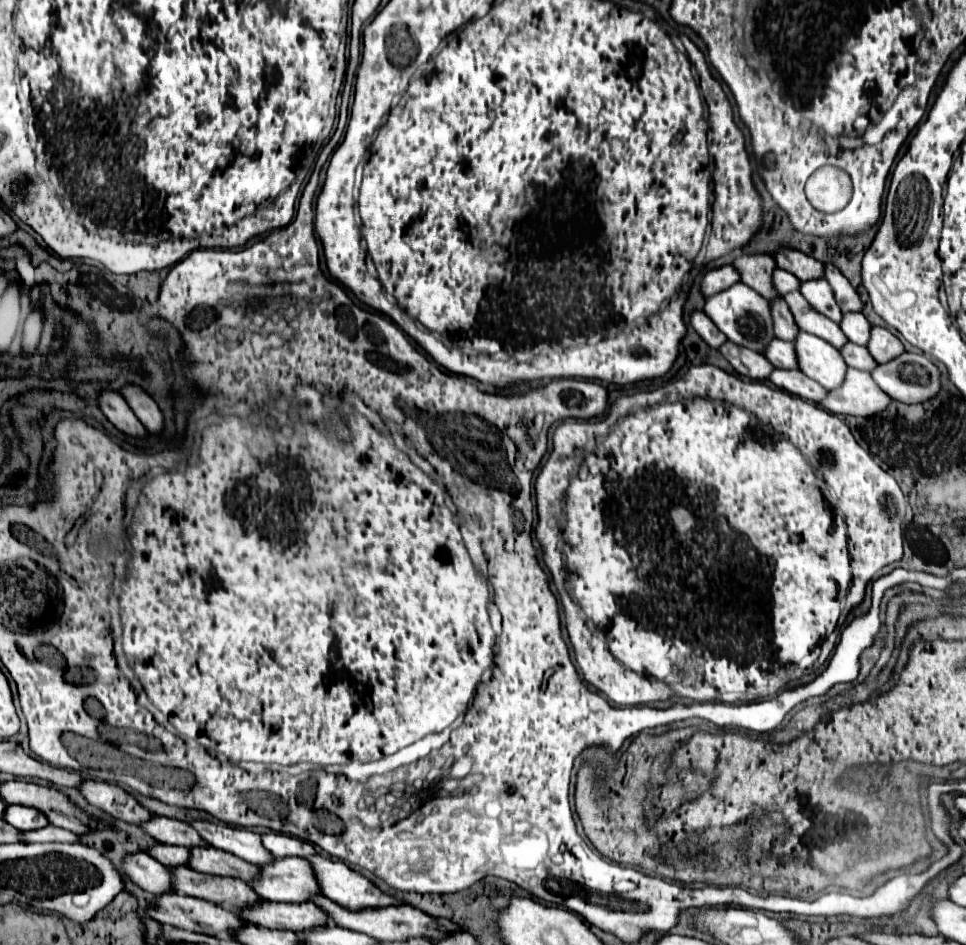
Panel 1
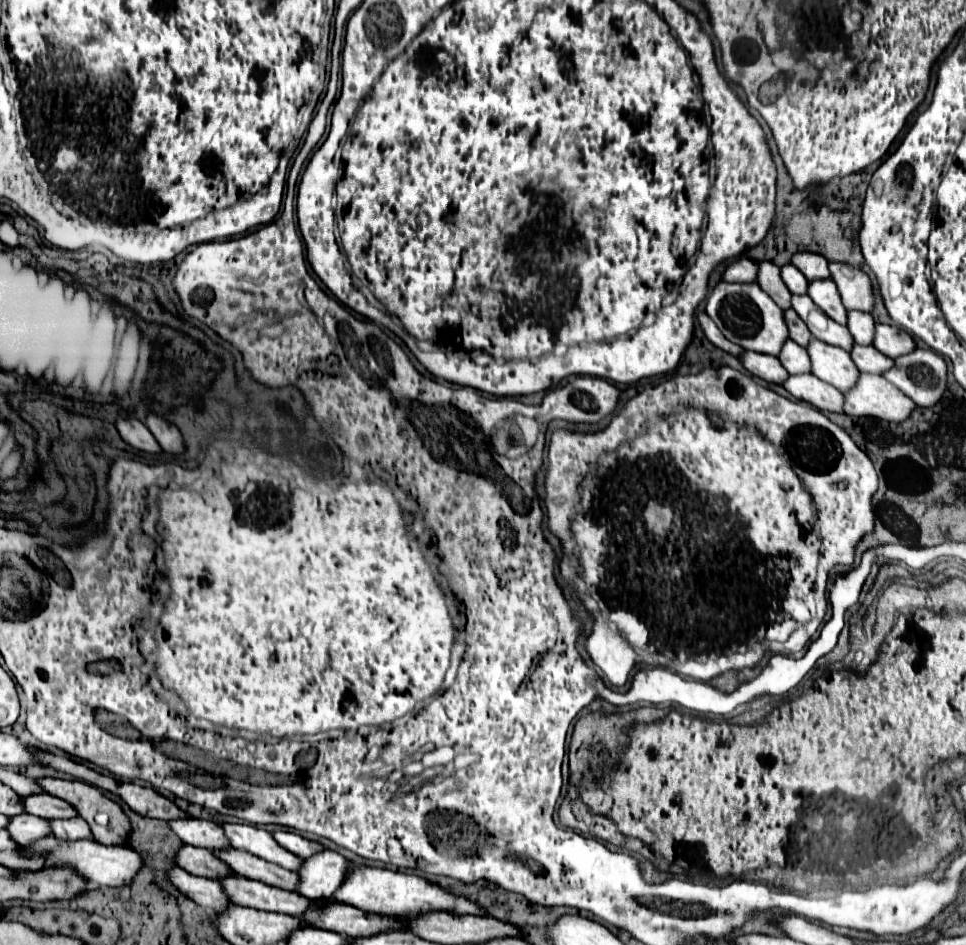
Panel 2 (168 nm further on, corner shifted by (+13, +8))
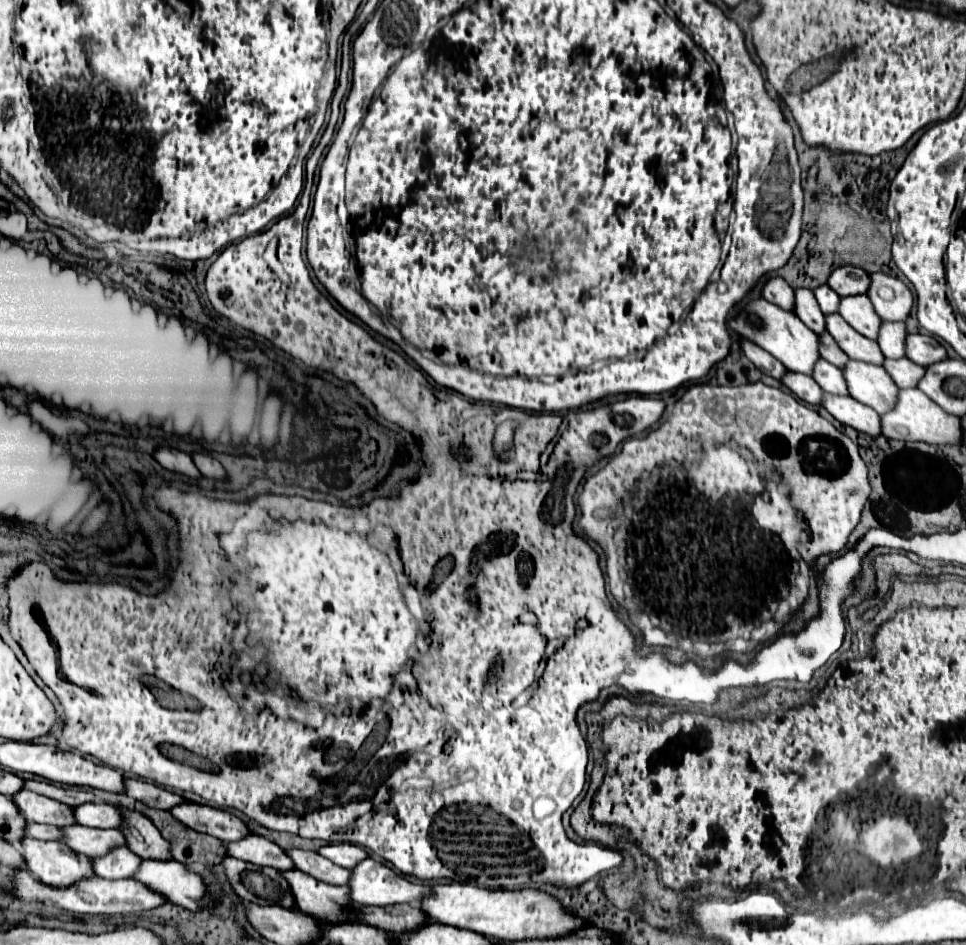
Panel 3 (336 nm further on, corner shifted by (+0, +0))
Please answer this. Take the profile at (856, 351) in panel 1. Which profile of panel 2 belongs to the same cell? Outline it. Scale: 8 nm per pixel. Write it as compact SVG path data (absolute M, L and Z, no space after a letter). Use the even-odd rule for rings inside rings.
M853 344L853 348L851 348L849 354L851 354L851 360L855 362L855 366L859 370L865 370L865 372L883 374L885 370L889 370L893 366L893 360L881 356L877 350L873 350L873 346Z

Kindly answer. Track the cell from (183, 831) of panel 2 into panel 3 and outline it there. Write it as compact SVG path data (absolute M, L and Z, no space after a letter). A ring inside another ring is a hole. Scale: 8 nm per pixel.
M246 836L240 842L230 842L226 844L228 856L252 862L256 866L270 866L276 870L294 870L294 862L292 858L286 854L284 848L280 848L278 844L262 838L262 836Z

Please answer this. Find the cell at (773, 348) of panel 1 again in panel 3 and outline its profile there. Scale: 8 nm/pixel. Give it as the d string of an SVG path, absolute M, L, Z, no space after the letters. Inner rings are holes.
M818 360L818 366L814 368L814 376L812 376L824 392L828 394L838 394L838 396L850 396L848 386L844 382L844 372L836 366L832 366L826 360Z

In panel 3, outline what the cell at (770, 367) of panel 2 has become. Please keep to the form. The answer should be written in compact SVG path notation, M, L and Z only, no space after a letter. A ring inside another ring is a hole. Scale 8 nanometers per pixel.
M788 372L786 378L782 378L782 384L788 386L800 400L812 404L812 406L820 406L824 392L822 388L814 382L814 378L798 374L798 372Z

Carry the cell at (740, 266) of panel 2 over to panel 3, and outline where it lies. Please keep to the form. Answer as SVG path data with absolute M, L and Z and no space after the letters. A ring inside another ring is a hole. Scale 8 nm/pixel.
M772 278L772 280L764 286L762 296L764 296L768 302L780 306L782 310L794 312L794 290L788 286L786 280L782 280L782 278Z

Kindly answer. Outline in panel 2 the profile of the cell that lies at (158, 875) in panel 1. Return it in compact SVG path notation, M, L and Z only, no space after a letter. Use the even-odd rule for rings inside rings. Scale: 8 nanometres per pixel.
M179 866L167 870L167 880L173 884L175 890L179 890L183 896L193 900L207 912L221 912L229 906L223 890L219 890L219 884L213 880L191 876Z

